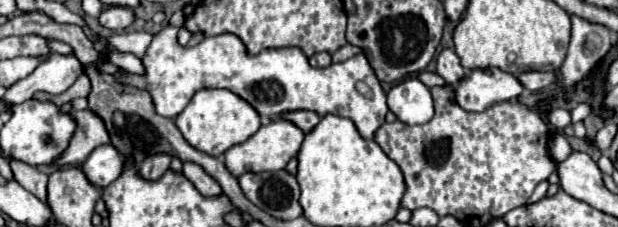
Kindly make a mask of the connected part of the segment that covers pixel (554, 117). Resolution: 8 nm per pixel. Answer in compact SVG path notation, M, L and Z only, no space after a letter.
M562 108L550 110L548 124L552 124L554 128L566 128L570 124L570 112L568 110L562 110Z

